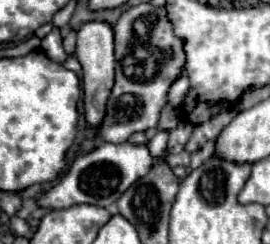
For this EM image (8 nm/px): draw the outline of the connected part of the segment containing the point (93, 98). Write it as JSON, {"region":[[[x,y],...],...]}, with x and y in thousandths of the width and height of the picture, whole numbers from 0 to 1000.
{"region":[[[326,86],[289,119],[281,160],[281,234],[304,266],[304,357],[311,357],[311,463],[333,520],[363,520],[385,455],[407,365],[422,348],[422,135],[393,86]]]}

